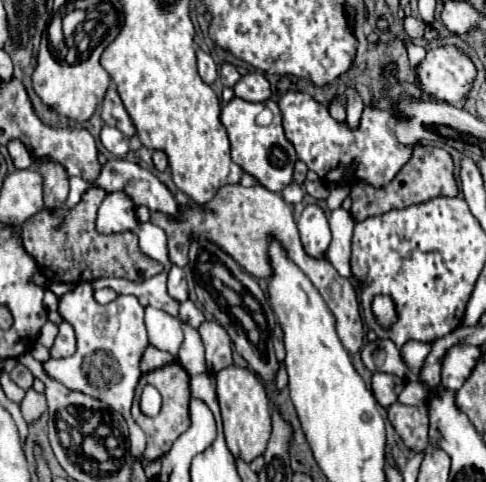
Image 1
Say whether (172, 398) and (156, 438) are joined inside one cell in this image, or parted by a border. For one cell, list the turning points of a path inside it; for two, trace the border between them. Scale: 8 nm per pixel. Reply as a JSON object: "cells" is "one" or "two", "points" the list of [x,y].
{"cells":"one","points":[[172,419]]}

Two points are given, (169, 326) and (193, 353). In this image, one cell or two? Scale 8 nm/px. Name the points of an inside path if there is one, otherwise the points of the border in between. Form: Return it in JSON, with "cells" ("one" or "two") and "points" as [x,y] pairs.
{"cells":"two","points":[[176,357],[184,341],[182,324]]}

